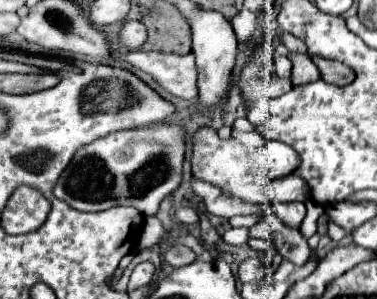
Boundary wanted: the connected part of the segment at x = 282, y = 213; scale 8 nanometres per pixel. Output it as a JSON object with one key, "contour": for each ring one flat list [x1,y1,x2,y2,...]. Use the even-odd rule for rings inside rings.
{"contour":[[288,201,288,203,272,203,270,213,278,215,284,225,294,225,294,229,300,229,302,219,306,217,306,205,302,201]]}

